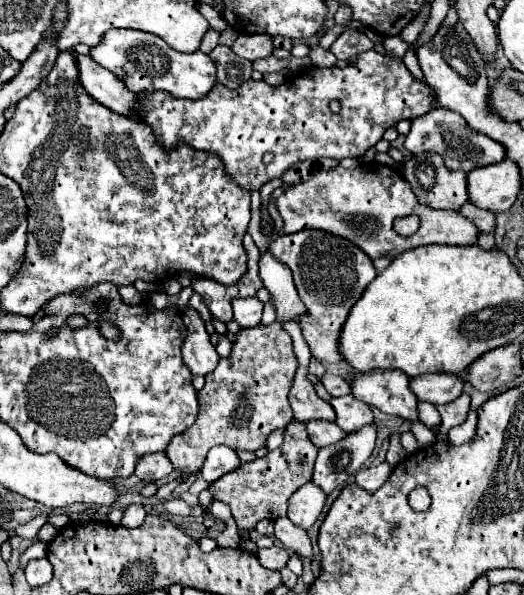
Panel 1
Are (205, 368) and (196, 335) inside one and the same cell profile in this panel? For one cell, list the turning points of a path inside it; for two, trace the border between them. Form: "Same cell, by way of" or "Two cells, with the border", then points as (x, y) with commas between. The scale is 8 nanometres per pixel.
Same cell, by way of (199, 352)

